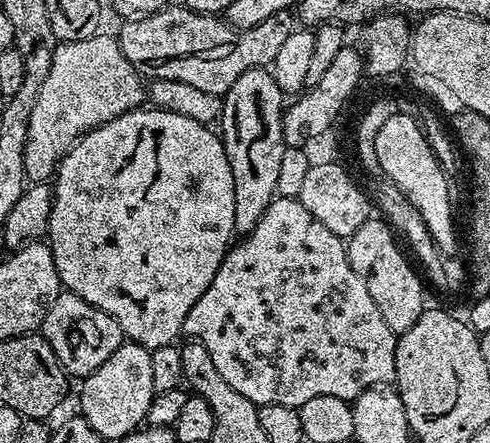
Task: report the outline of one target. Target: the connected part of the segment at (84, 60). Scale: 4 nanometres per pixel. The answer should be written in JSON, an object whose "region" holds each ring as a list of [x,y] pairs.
{"region":[[[98,32],[87,40],[60,43],[53,57],[51,72],[47,72],[47,80],[43,80],[43,88],[39,88],[39,100],[35,100],[35,108],[31,112],[25,145],[26,179],[30,183],[49,182],[56,175],[62,156],[73,147],[78,138],[104,122],[123,116],[128,110],[138,109],[146,98],[146,83],[127,60],[127,56],[123,56],[120,41],[116,37],[108,38],[105,32]]]}

